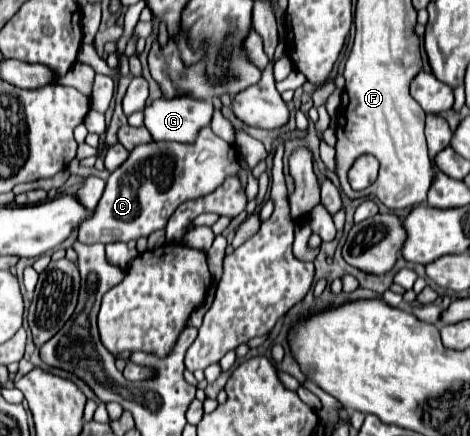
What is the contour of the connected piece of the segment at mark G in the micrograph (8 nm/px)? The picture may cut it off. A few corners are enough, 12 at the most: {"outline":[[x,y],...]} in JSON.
{"outline":[[158,98],[144,122],[158,142],[192,144],[212,102]]}

